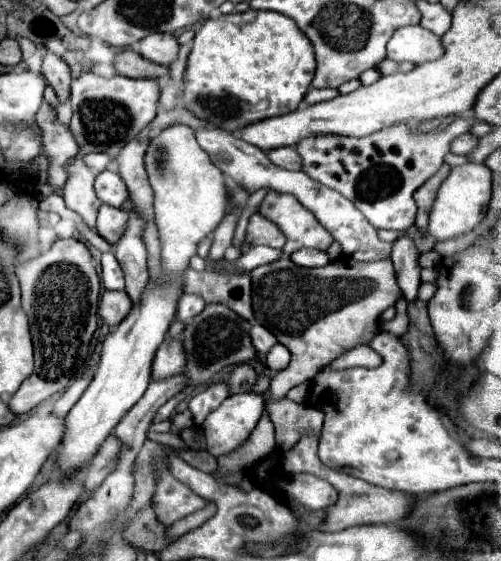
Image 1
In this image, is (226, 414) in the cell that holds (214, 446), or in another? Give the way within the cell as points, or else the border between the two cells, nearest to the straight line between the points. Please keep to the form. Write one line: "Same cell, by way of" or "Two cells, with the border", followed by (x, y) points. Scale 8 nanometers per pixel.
Same cell, by way of (222, 430)

